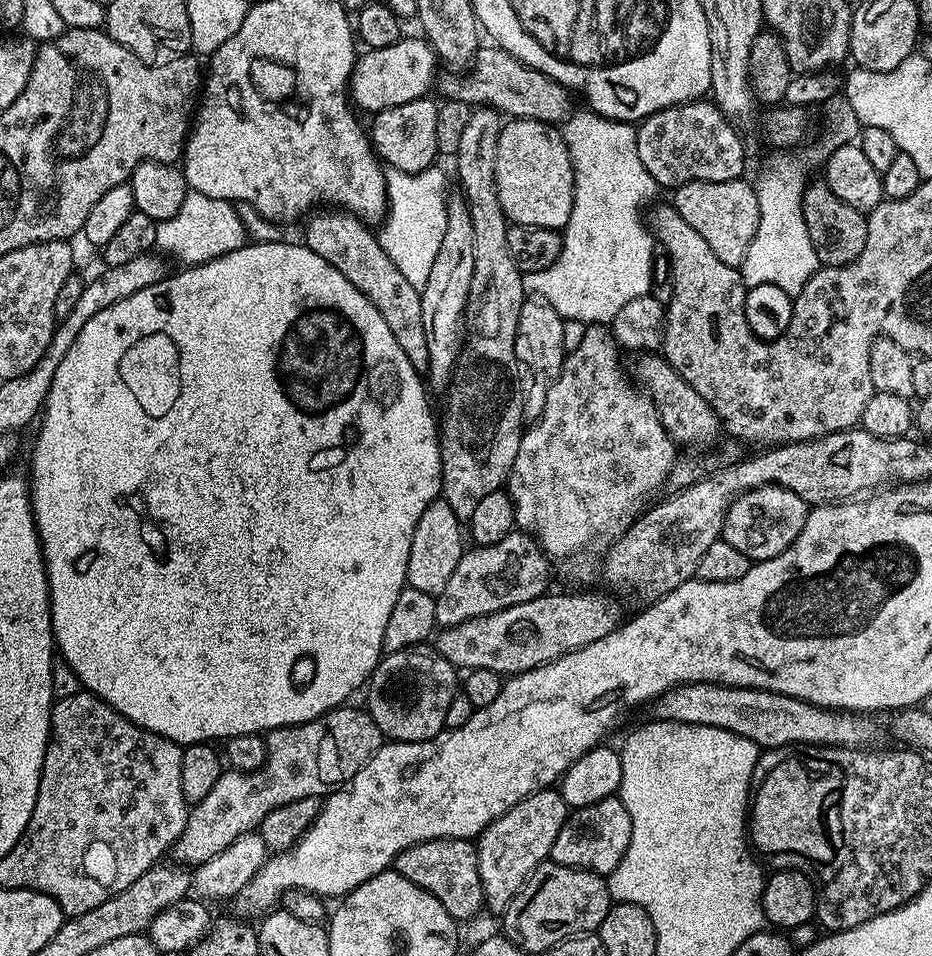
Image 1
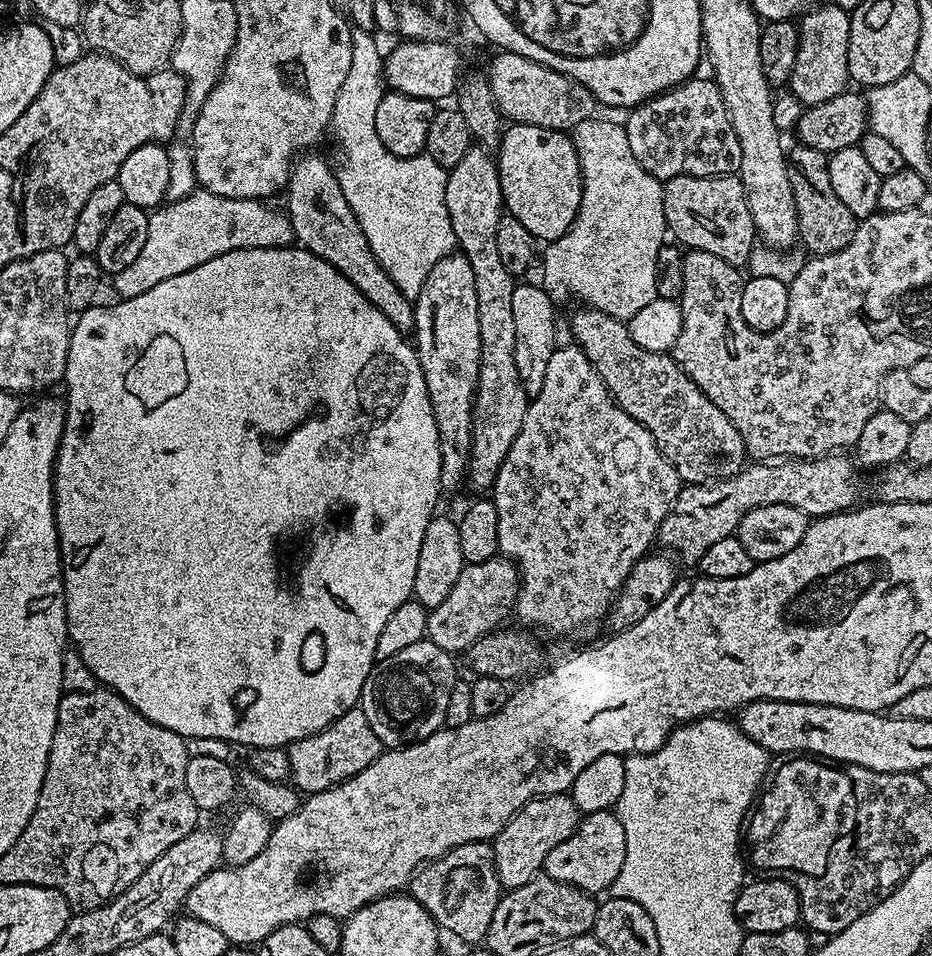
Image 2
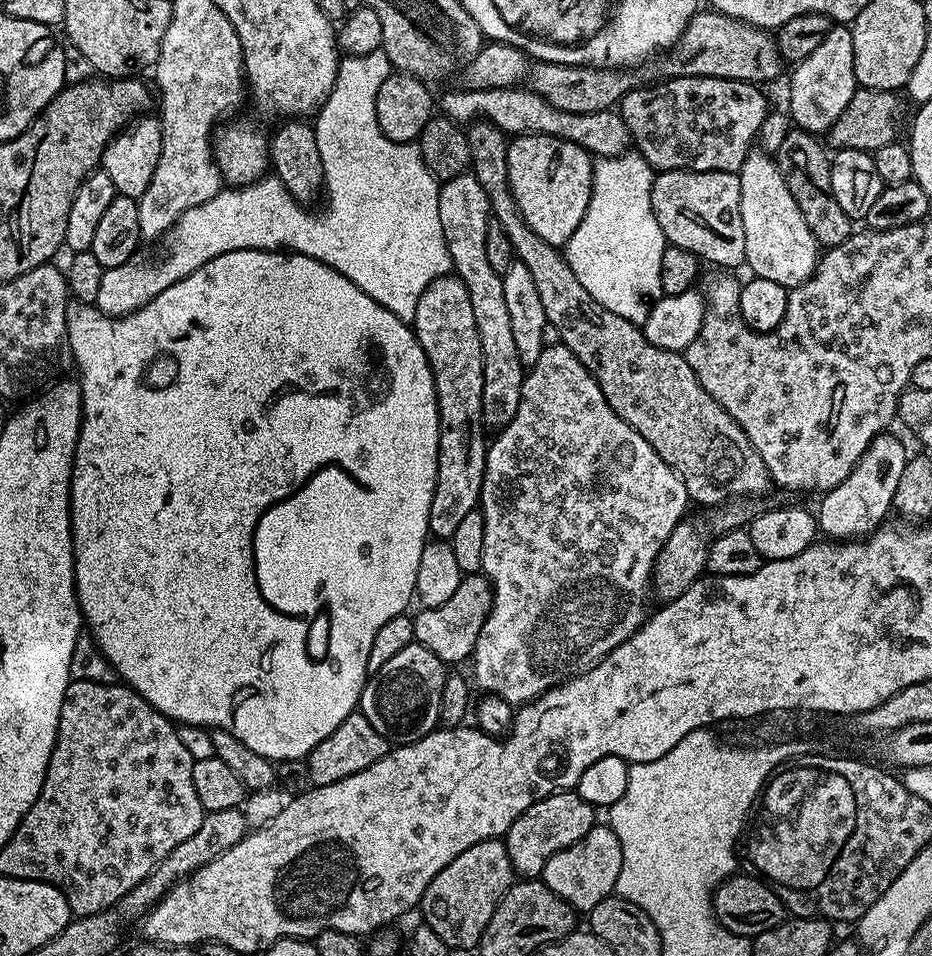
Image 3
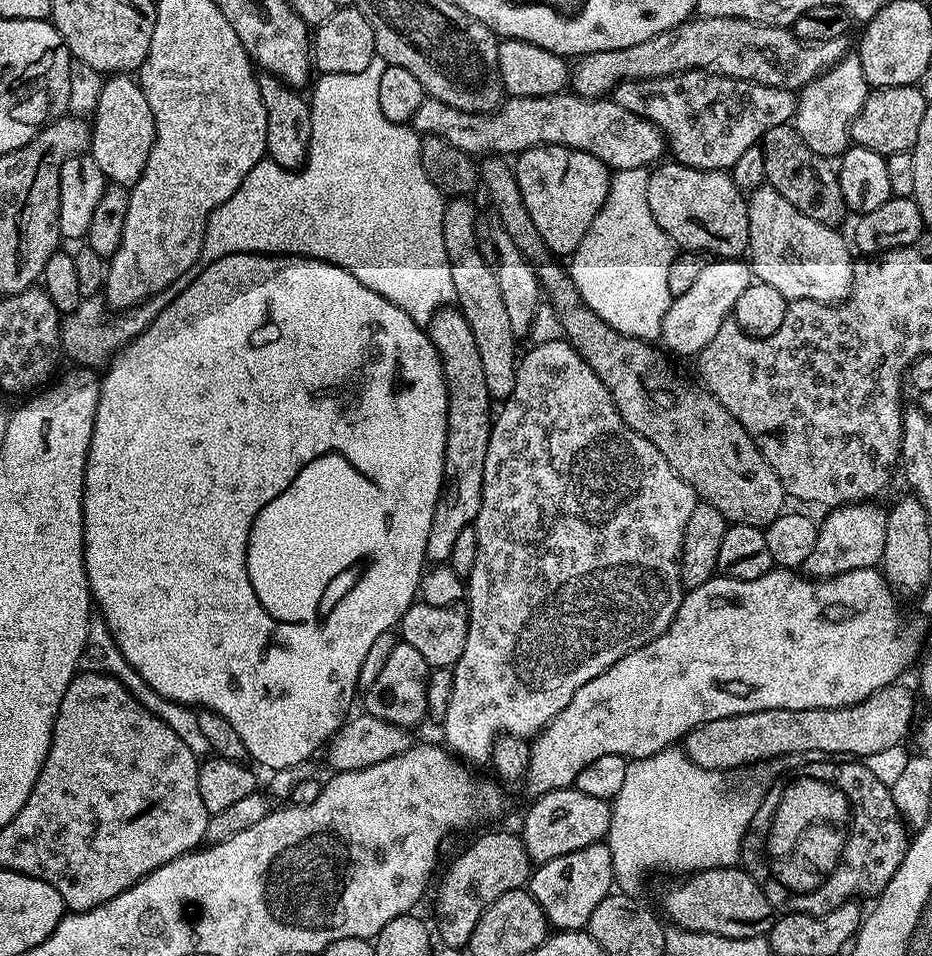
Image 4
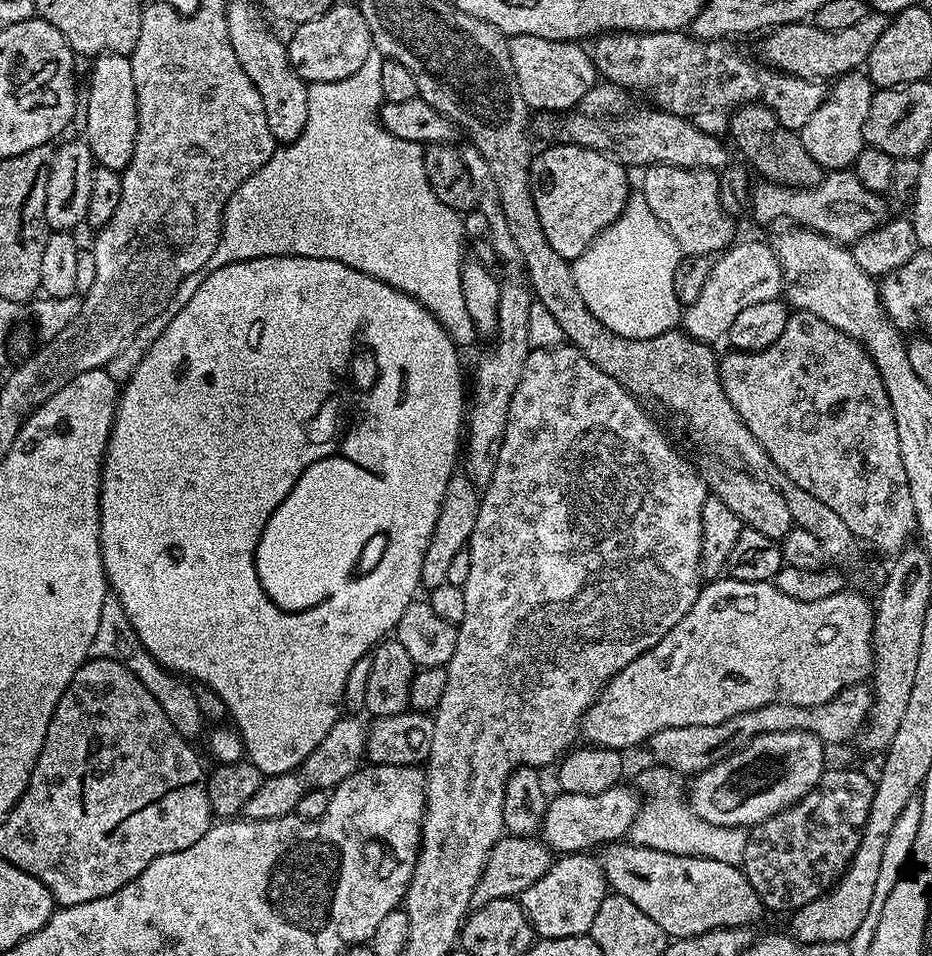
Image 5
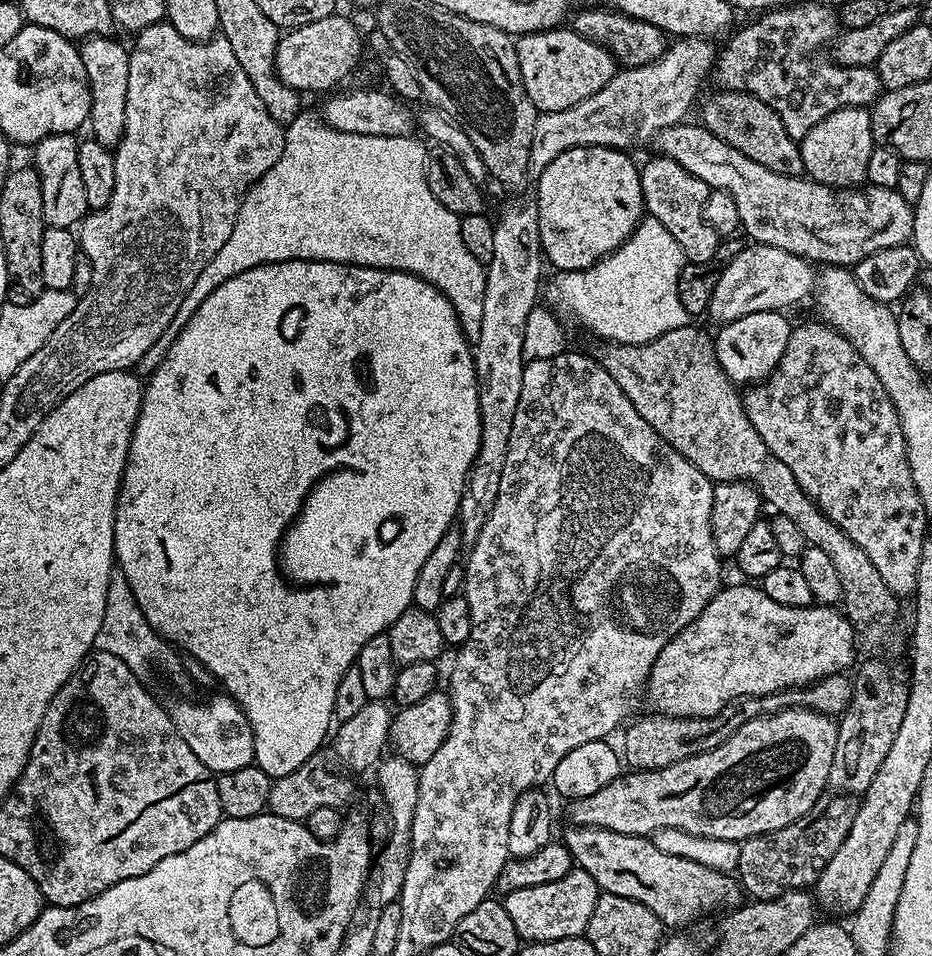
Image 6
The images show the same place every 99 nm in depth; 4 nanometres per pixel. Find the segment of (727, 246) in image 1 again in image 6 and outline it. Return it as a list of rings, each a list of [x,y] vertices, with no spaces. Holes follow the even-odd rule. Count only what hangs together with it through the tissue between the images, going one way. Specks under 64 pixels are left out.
[[[659,154],[653,155],[653,157],[653,160],[646,161],[640,168],[640,181],[647,215],[658,218],[658,222],[662,222],[662,226],[666,226],[666,230],[670,230],[674,242],[678,242],[678,246],[682,246],[682,254],[687,263],[712,264],[715,261],[716,251],[720,248],[722,236],[713,226],[707,224],[707,220],[703,216],[703,207],[707,204],[710,189],[706,186],[706,182],[702,182],[702,178],[694,178],[694,174],[690,174],[690,170],[682,170],[682,166],[678,166],[678,162]]]

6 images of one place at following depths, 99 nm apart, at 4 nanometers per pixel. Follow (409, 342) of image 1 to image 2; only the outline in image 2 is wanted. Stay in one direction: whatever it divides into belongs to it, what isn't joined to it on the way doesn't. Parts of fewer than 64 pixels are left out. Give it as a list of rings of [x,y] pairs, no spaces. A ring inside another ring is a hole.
[[[309,150],[297,156],[292,162],[292,172],[288,175],[286,215],[295,243],[337,268],[375,308],[390,318],[401,334],[411,333],[416,326],[413,301],[404,296],[402,290],[398,290],[378,258],[374,258],[350,202],[346,202],[346,194],[342,194],[342,186],[333,165],[327,164],[318,153]]]

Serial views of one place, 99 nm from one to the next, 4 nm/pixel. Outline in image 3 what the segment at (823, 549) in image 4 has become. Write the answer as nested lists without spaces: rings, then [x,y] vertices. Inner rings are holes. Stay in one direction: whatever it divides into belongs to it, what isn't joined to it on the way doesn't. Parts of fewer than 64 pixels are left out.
[[[881,434],[875,436],[862,458],[856,464],[856,469],[838,486],[819,497],[818,528],[825,537],[836,542],[847,542],[863,538],[876,531],[881,524],[889,519],[893,511],[894,494],[898,490],[898,482],[902,479],[902,470],[906,470],[906,462],[910,452],[904,449],[904,444],[896,436]]]

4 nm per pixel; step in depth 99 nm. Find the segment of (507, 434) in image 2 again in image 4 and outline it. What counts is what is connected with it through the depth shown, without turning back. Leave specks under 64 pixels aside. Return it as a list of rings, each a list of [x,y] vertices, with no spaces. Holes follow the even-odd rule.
[[[452,198],[445,203],[442,238],[446,238],[446,254],[452,267],[450,278],[454,278],[455,303],[468,325],[472,327],[474,342],[478,342],[482,370],[486,370],[486,390],[492,395],[493,401],[503,402],[514,390],[518,337],[514,334],[514,330],[510,330],[510,314],[506,314],[506,306],[502,302],[502,290],[498,286],[495,267],[488,264],[478,250],[476,237],[478,209],[470,201],[468,198]]]

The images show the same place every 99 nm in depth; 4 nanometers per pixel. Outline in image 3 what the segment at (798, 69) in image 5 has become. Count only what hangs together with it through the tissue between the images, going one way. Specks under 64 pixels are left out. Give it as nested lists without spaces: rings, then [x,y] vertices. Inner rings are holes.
[[[711,10],[697,11],[690,18],[686,30],[671,48],[626,69],[605,68],[591,64],[531,65],[526,77],[527,87],[537,92],[550,106],[570,114],[594,114],[615,109],[620,99],[636,88],[683,76],[713,76],[727,80],[776,80],[786,61],[776,45],[776,37],[769,29],[754,28],[744,20],[735,20]]]

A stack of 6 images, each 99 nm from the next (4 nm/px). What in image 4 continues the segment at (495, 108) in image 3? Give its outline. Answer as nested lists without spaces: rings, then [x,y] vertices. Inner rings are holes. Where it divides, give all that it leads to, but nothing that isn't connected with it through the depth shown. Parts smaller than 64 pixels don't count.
[[[571,91],[556,92],[553,96],[508,96],[494,112],[459,112],[446,102],[428,96],[414,110],[411,127],[421,137],[446,138],[450,146],[467,152],[473,158],[485,154],[519,154],[543,144],[582,150],[594,154],[612,172],[634,170],[655,165],[665,155],[664,135],[646,118],[630,114],[611,98],[586,100]]]

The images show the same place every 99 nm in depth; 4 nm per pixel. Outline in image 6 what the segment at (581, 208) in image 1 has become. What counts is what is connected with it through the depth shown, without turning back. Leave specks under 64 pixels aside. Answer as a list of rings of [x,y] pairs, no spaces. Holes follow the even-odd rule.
[[[645,215],[640,224],[630,234],[625,244],[604,256],[591,268],[583,268],[577,272],[555,273],[556,277],[546,284],[546,300],[553,309],[565,308],[578,323],[601,336],[601,341],[613,344],[645,344],[658,339],[670,330],[678,330],[678,326],[689,323],[688,311],[678,302],[678,278],[685,266],[682,246],[674,242],[670,230],[658,222],[658,218]]]

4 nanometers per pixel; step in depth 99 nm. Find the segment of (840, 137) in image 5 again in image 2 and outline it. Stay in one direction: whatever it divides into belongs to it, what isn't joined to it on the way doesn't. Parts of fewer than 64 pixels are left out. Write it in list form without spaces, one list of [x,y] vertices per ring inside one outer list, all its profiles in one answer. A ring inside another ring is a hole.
[[[828,2],[821,8],[813,6],[807,9],[799,17],[798,27],[800,29],[798,62],[794,62],[790,92],[801,105],[821,104],[845,91],[850,84],[848,75],[850,15],[834,2]]]

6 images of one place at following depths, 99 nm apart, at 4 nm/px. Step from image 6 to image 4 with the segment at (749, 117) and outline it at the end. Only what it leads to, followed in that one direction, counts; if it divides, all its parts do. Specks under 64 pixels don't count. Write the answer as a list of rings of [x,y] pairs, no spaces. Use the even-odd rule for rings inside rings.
[[[791,123],[769,128],[764,135],[762,147],[765,154],[764,179],[767,184],[778,190],[778,194],[782,194],[782,198],[786,198],[790,206],[802,210],[806,218],[814,218],[814,222],[839,229],[844,216],[849,215],[849,210],[842,198],[840,177],[833,161],[822,154],[814,154],[814,150],[806,146],[806,142]]]

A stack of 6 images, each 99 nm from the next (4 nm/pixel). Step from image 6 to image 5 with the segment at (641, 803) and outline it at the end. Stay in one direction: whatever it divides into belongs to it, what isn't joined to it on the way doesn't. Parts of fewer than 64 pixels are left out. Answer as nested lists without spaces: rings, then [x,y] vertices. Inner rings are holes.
[[[802,730],[758,734],[722,762],[691,777],[692,785],[686,788],[688,805],[708,824],[751,829],[796,804],[812,789],[826,771],[824,751],[823,740]],[[617,786],[602,790],[602,794],[570,794],[560,792],[548,802],[548,809],[540,823],[539,839],[543,840],[553,853],[587,853],[613,842],[620,842],[631,831],[632,823],[642,803],[635,791]]]

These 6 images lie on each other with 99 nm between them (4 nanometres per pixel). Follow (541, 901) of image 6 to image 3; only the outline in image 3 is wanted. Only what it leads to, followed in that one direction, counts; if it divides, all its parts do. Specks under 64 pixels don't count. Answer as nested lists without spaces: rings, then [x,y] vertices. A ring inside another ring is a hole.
[[[600,822],[588,831],[586,838],[574,842],[574,846],[566,846],[566,850],[558,850],[558,854],[554,854],[550,862],[546,862],[542,879],[544,885],[554,890],[554,894],[558,894],[558,898],[562,898],[575,908],[577,913],[587,914],[594,906],[598,906],[598,902],[615,893],[618,870],[622,870],[622,842],[618,842],[618,834],[614,834],[614,830],[607,823]]]

